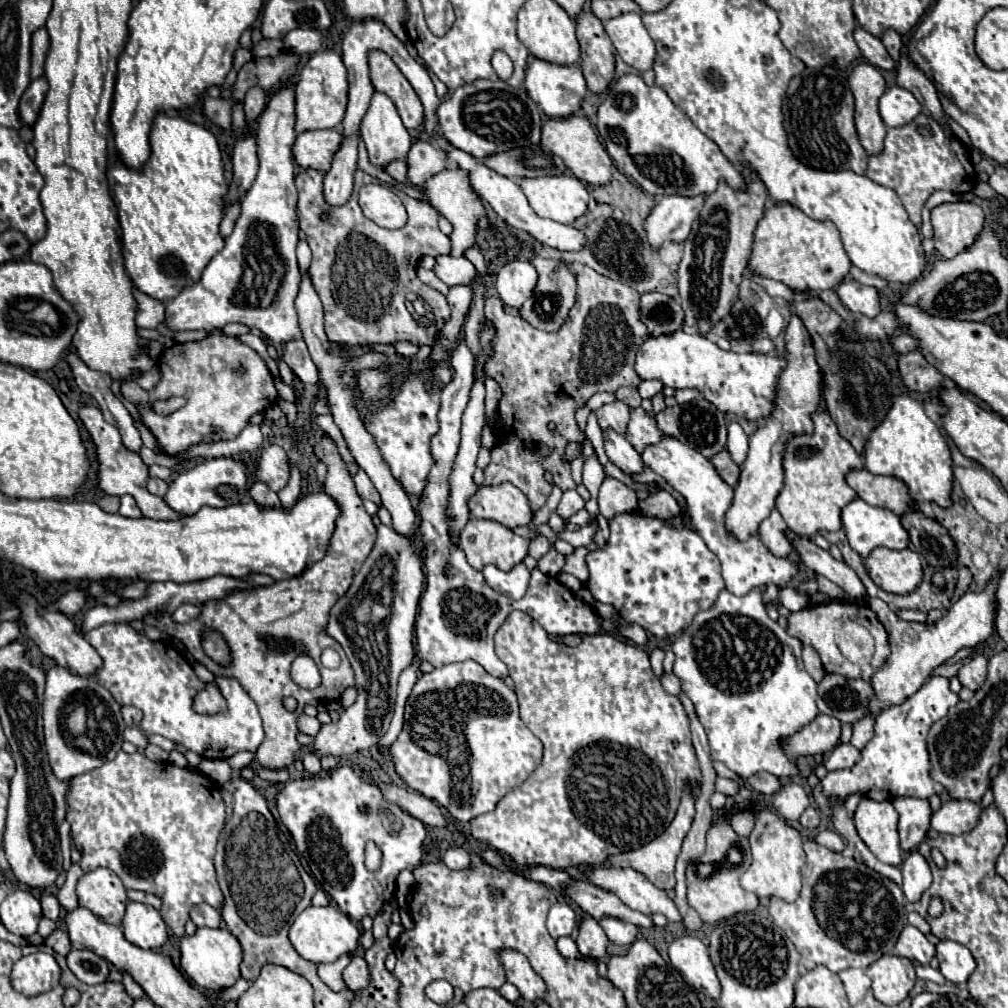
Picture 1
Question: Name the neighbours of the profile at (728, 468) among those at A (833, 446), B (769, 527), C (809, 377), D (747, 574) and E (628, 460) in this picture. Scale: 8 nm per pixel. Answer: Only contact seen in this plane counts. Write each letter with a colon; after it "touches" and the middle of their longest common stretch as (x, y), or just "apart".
A: apart
B: apart
C: touches (738, 476)
D: touches (719, 475)
E: apart

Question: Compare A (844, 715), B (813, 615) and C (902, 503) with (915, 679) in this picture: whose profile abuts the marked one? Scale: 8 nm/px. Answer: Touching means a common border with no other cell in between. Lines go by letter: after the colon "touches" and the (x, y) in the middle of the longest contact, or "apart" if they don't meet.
A: touches (869, 697)
B: touches (887, 637)
C: apart

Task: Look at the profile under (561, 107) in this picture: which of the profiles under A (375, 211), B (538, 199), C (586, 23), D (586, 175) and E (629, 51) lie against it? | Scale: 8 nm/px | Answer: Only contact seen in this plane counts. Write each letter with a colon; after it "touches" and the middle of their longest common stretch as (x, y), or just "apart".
A: apart
B: apart
C: touches (583, 76)
D: touches (562, 117)
E: apart

